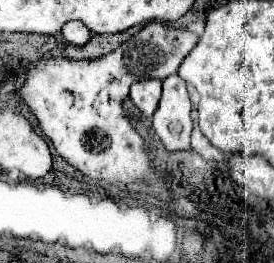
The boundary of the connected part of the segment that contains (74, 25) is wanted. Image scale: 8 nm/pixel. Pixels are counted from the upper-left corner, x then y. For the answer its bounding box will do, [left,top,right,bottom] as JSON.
[63,20,91,46]

